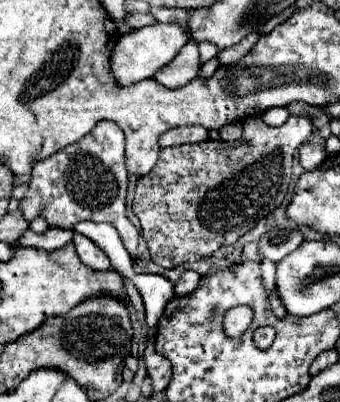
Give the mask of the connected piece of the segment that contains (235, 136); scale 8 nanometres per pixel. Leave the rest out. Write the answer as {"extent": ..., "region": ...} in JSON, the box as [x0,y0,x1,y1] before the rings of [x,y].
{"extent":[219,122,241,142],"region":[[[241,122],[235,124],[227,124],[223,128],[219,128],[219,136],[225,142],[239,142],[241,140]]]}

